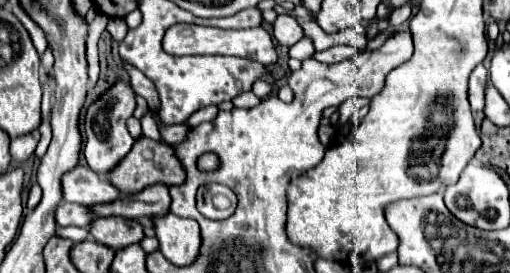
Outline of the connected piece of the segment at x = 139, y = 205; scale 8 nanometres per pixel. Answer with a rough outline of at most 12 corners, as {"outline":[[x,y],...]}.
{"outline":[[162,183],[112,203],[92,205],[94,217],[128,219],[168,213],[170,193]]}

